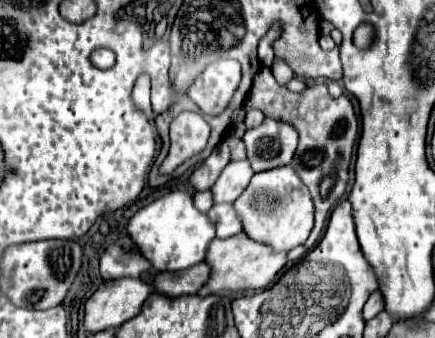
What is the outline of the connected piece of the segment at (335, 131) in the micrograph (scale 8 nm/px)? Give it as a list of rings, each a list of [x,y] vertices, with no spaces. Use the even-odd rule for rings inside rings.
[[[264,67],[254,77],[254,85],[244,101],[244,111],[248,113],[250,109],[258,109],[264,113],[264,117],[292,125],[300,135],[300,143],[298,143],[296,155],[292,159],[292,169],[304,181],[304,185],[308,187],[310,195],[312,195],[312,201],[314,201],[316,223],[314,223],[310,237],[304,243],[304,247],[312,249],[318,243],[320,233],[322,233],[332,209],[338,205],[338,199],[346,191],[352,147],[354,147],[354,141],[358,135],[358,119],[354,115],[350,97],[340,95],[338,99],[332,99],[328,95],[328,89],[324,83],[314,83],[304,93],[292,93],[292,91],[280,87],[276,83],[272,71],[268,67]]]

